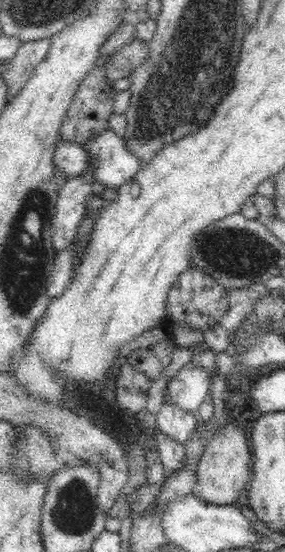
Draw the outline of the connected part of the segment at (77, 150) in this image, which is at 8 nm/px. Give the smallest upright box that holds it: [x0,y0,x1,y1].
[54,138,87,186]

